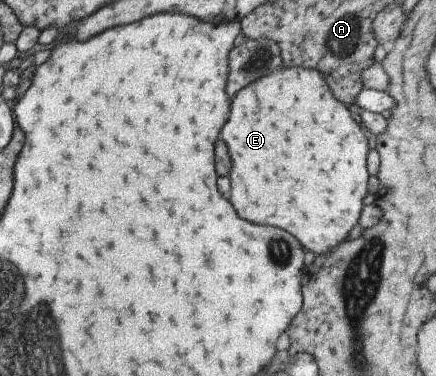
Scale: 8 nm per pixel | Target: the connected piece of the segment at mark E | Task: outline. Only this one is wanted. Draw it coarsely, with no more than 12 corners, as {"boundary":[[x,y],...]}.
{"boundary":[[322,74],[242,87],[220,139],[236,215],[324,253],[368,141]]}

